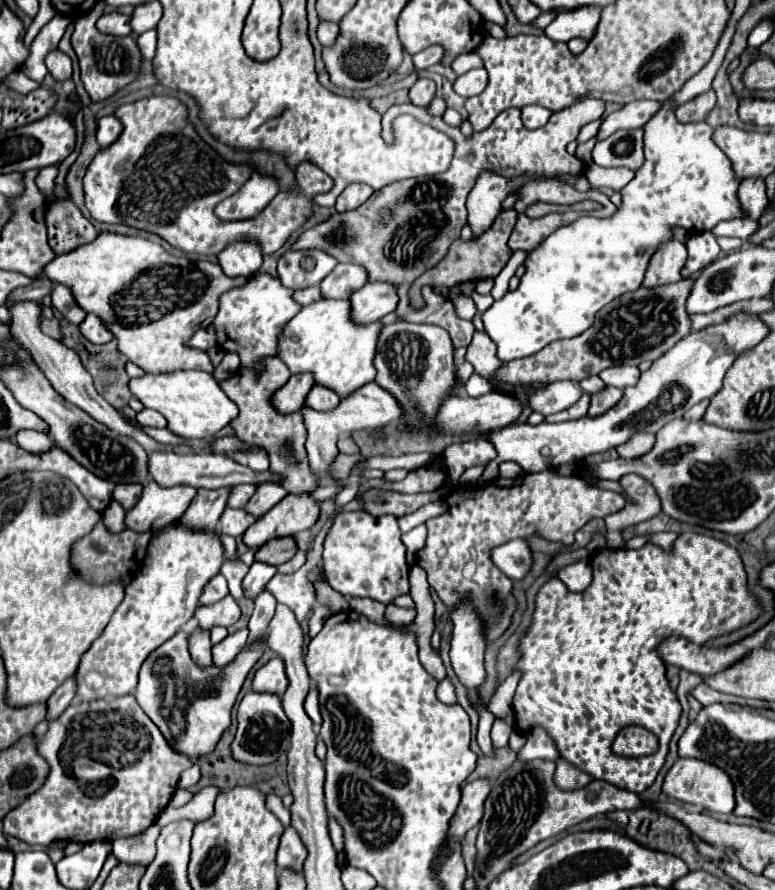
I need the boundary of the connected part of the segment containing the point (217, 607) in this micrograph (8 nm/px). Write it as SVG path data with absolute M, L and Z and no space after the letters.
M227 595L227 597L223 597L217 603L201 605L195 611L195 615L197 615L197 621L199 621L201 629L211 629L215 625L229 627L229 625L233 625L241 617L241 609L239 609L237 601L231 595Z

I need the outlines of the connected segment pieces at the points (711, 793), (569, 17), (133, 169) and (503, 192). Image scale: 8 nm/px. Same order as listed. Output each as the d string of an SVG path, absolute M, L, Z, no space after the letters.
M679 757L675 765L669 769L669 773L665 775L663 793L683 803L701 805L703 809L715 811L715 813L731 813L735 807L735 787L731 777L721 767L715 767L713 763L707 763L703 759Z
M583 5L577 9L569 9L569 11L559 11L559 15L543 29L543 33L549 39L555 41L569 41L573 37L583 37L589 39L597 27L601 15L601 7L599 5Z
M145 97L133 103L119 105L115 109L115 117L123 123L123 131L115 143L105 149L99 149L95 159L89 163L87 173L83 177L85 185L85 207L89 209L91 217L101 223L123 223L135 229L143 229L149 233L157 233L175 249L185 253L197 255L219 255L227 245L235 241L257 241L263 255L275 253L287 237L309 217L311 213L311 199L317 193L325 193L333 187L333 179L311 162L303 162L297 166L295 177L299 185L297 195L289 195L288 191L280 191L269 205L251 221L235 221L223 223L213 215L213 207L223 201L225 197L237 193L243 183L251 177L249 167L235 167L225 163L199 135L195 133L193 125L187 121L187 107L177 101L175 97Z
M495 173L479 175L471 197L467 199L467 211L469 211L469 227L473 231L473 237L477 239L481 233L485 233L495 217L501 211L501 201L511 195L515 189L519 189L527 179L513 179L507 181Z

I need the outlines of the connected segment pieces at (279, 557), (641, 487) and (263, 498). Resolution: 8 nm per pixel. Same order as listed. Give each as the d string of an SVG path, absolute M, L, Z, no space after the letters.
M279 537L279 539L271 539L267 541L263 547L259 547L259 551L255 553L255 561L267 563L267 565L281 565L287 559L291 559L291 555L295 555L295 541L293 537Z
M629 473L623 475L619 483L627 495L627 505L619 513L605 517L606 547L613 547L613 549L625 547L625 540L621 535L623 527L647 521L661 511L661 503L655 489L643 477Z
M263 483L257 487L255 495L247 501L247 505L243 507L247 513L251 513L253 517L261 517L265 515L271 507L275 507L283 497L287 495L287 491L281 485L275 483Z

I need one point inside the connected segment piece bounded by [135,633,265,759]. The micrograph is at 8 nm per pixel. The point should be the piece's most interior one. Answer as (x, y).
(192, 722)

